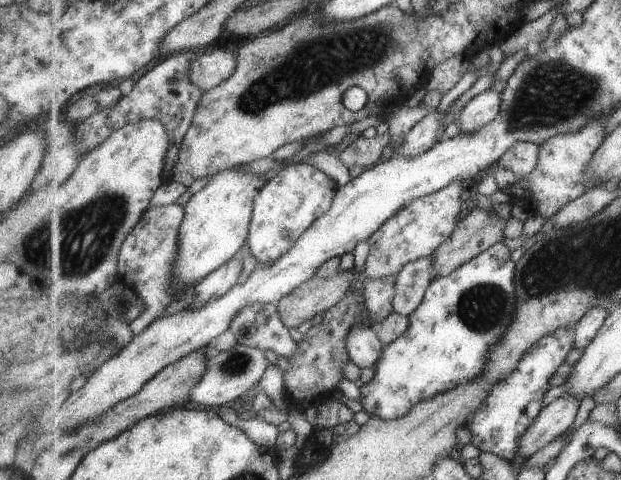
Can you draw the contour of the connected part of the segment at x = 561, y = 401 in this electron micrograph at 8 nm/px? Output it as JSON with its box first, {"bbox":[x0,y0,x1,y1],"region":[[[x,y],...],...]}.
{"bbox":[516,394,580,459],"region":[[[566,394],[547,405],[518,441],[520,451],[516,457],[528,459],[546,445],[550,445],[552,441],[556,441],[560,435],[564,435],[570,429],[570,425],[576,421],[580,407],[578,397]]]}

